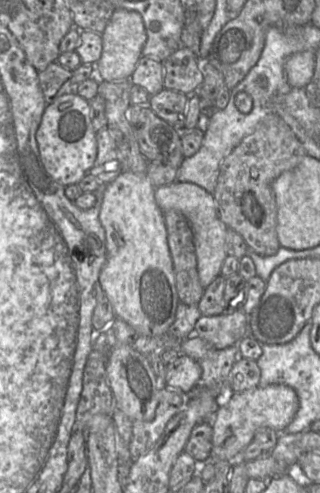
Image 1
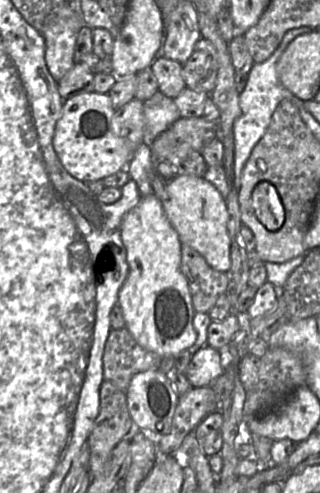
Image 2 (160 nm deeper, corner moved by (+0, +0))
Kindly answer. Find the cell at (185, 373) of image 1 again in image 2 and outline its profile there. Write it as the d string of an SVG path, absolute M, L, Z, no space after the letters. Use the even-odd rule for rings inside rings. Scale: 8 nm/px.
M207 345L194 352L185 372L193 388L211 385L224 371L218 349Z

